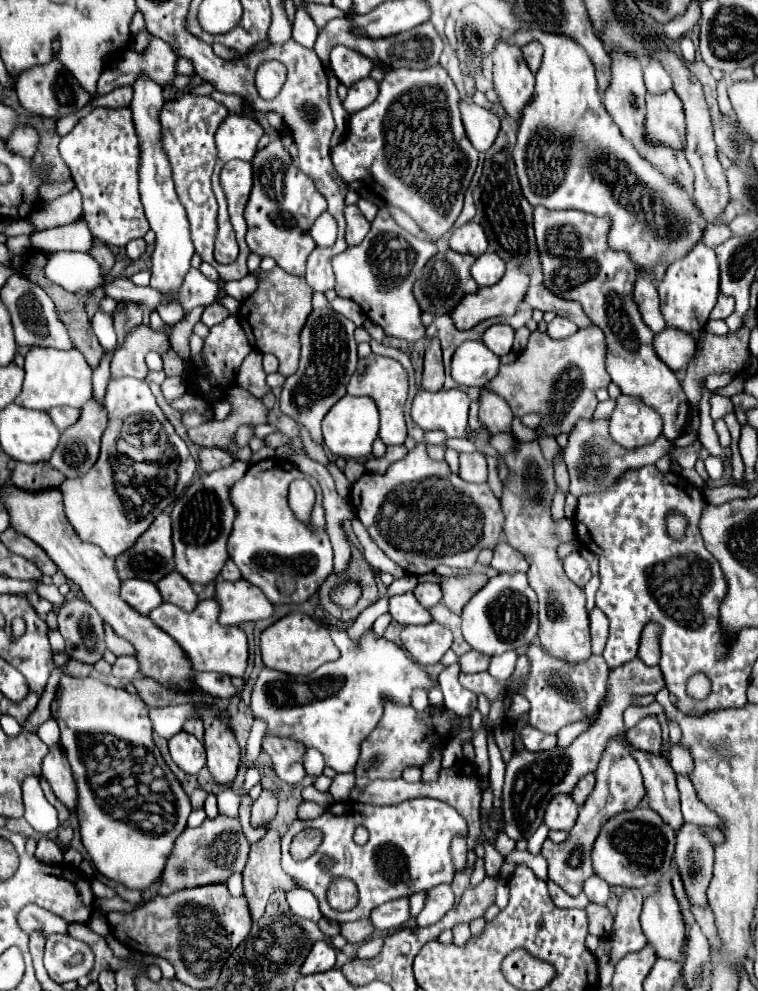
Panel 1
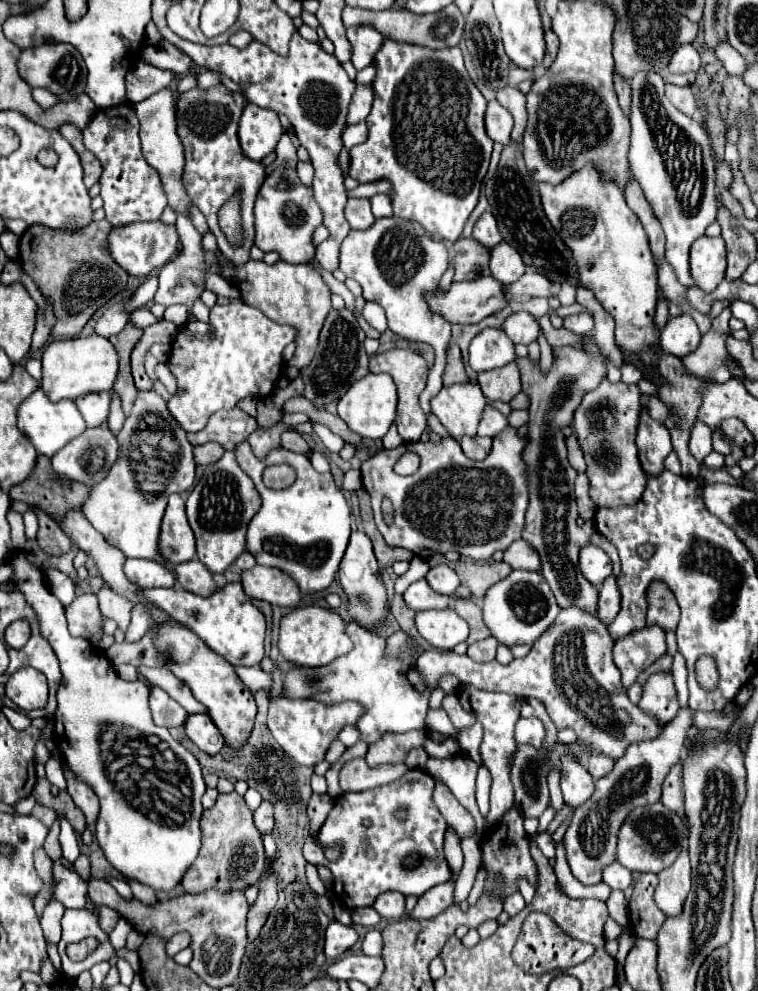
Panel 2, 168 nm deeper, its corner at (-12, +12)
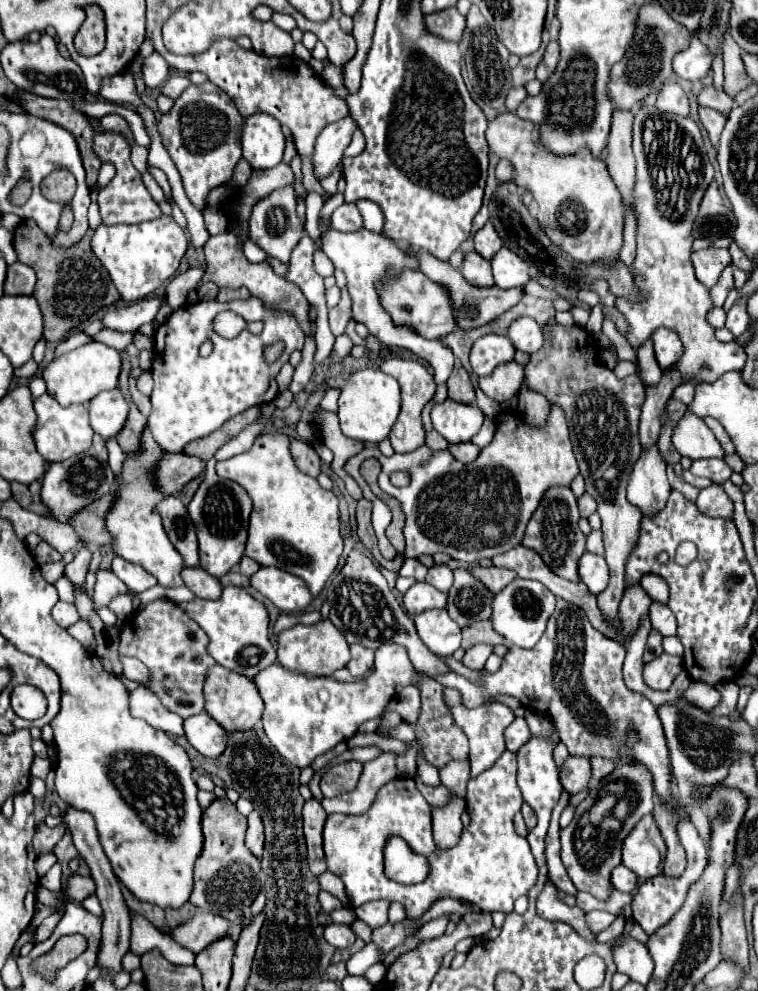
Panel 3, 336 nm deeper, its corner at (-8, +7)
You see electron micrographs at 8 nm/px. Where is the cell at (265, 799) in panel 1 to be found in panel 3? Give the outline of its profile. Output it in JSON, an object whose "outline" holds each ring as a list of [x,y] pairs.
{"outline":[[[252,811],[248,815],[248,831],[246,831],[246,845],[248,849],[256,855],[262,857],[262,847],[264,847],[264,825],[260,821],[260,813]]]}

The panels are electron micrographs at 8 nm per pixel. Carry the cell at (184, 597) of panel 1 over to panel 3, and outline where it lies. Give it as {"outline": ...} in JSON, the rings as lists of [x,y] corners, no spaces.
{"outline":[[[186,567],[180,575],[184,579],[184,585],[200,599],[218,599],[222,593],[218,579],[206,573],[202,567]]]}

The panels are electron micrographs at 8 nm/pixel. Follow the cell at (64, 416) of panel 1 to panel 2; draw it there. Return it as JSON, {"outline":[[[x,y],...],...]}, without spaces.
{"outline":[[[100,392],[100,394],[86,394],[76,398],[76,406],[80,406],[80,412],[86,420],[88,426],[100,426],[108,420],[110,414],[110,392]]]}

